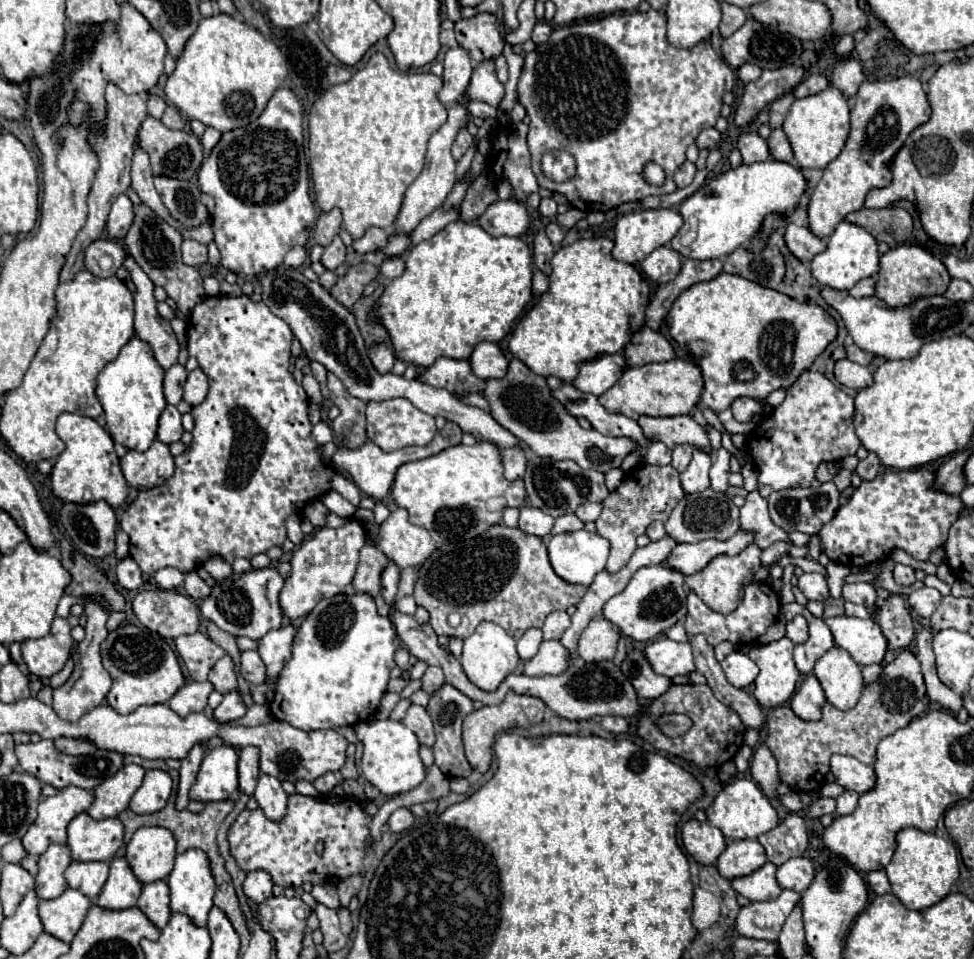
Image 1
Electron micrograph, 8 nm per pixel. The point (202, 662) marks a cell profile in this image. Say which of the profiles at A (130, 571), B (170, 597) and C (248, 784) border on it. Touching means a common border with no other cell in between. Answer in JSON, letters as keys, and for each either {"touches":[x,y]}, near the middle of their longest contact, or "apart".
{"A":"apart","B":{"touches":[187,633]},"C":"apart"}

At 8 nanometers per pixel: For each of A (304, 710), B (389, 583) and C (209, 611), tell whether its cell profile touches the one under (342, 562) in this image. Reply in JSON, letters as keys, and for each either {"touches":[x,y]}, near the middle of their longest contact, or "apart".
{"A":{"touches":[319,601]},"B":"apart","C":{"touches":[278,599]}}

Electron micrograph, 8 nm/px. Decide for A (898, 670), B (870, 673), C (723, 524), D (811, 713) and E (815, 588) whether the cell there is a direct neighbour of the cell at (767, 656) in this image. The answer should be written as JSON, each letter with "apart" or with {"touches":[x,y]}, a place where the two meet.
{"A":{"touches":[778,705]},"B":"apart","C":"apart","D":{"touches":[795,690]},"E":"apart"}

